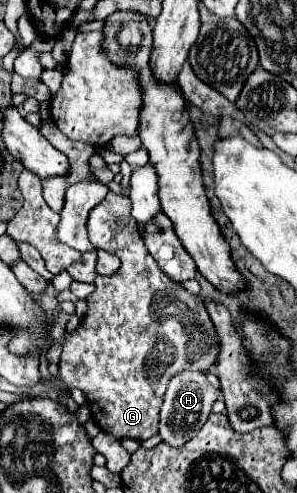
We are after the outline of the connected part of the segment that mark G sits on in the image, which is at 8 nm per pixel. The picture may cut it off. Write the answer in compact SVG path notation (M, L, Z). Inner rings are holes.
M114 192L106 194L106 198L92 208L86 228L94 248L110 250L122 260L122 266L116 274L94 280L96 290L86 298L88 314L74 334L66 334L58 376L50 376L48 382L54 382L56 388L80 388L88 398L92 418L104 432L116 438L134 438L142 442L158 434L158 414L166 392L166 380L182 370L206 372L212 368L218 356L218 336L204 302L186 292L180 284L174 284L142 244L136 220L130 214L128 196Z

